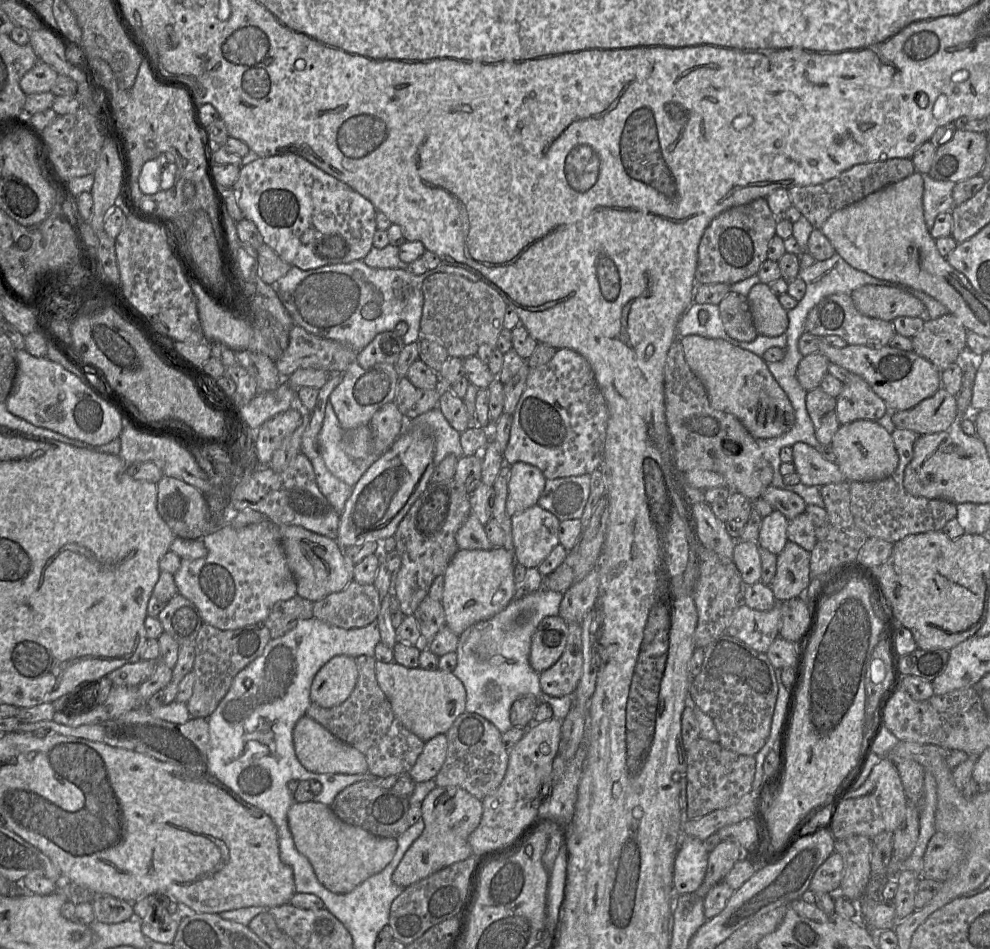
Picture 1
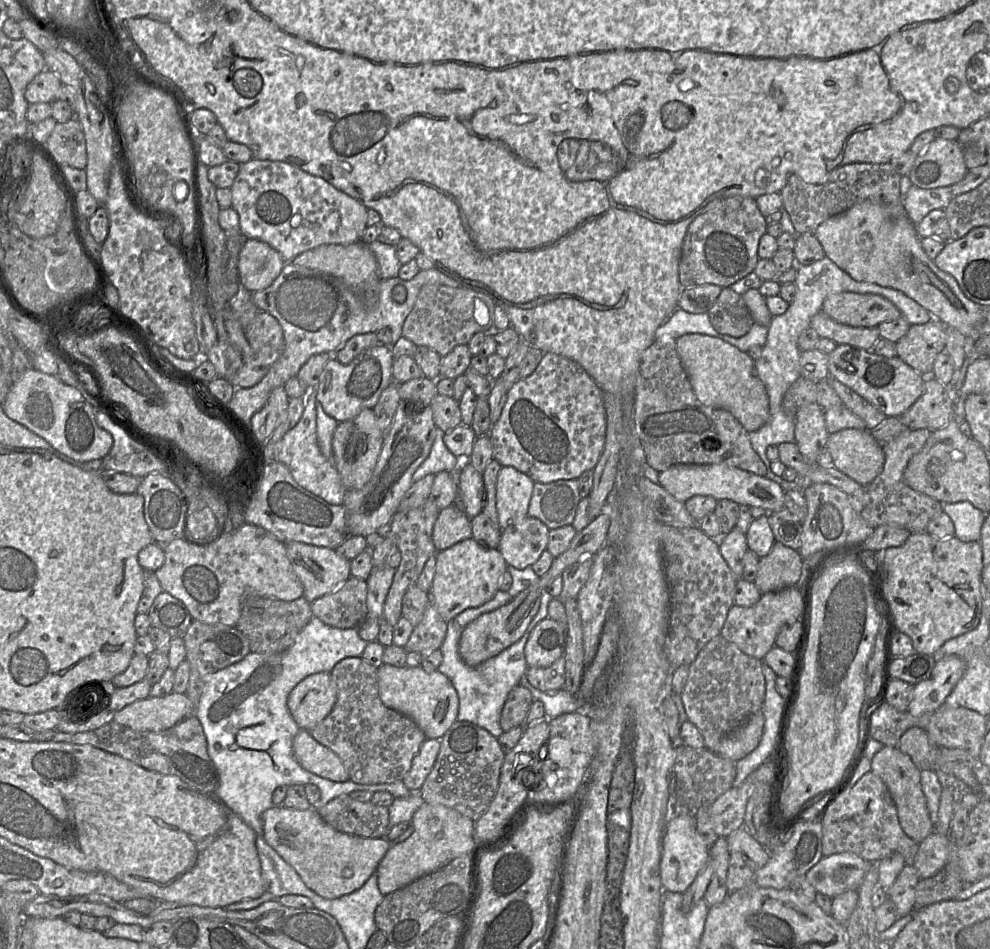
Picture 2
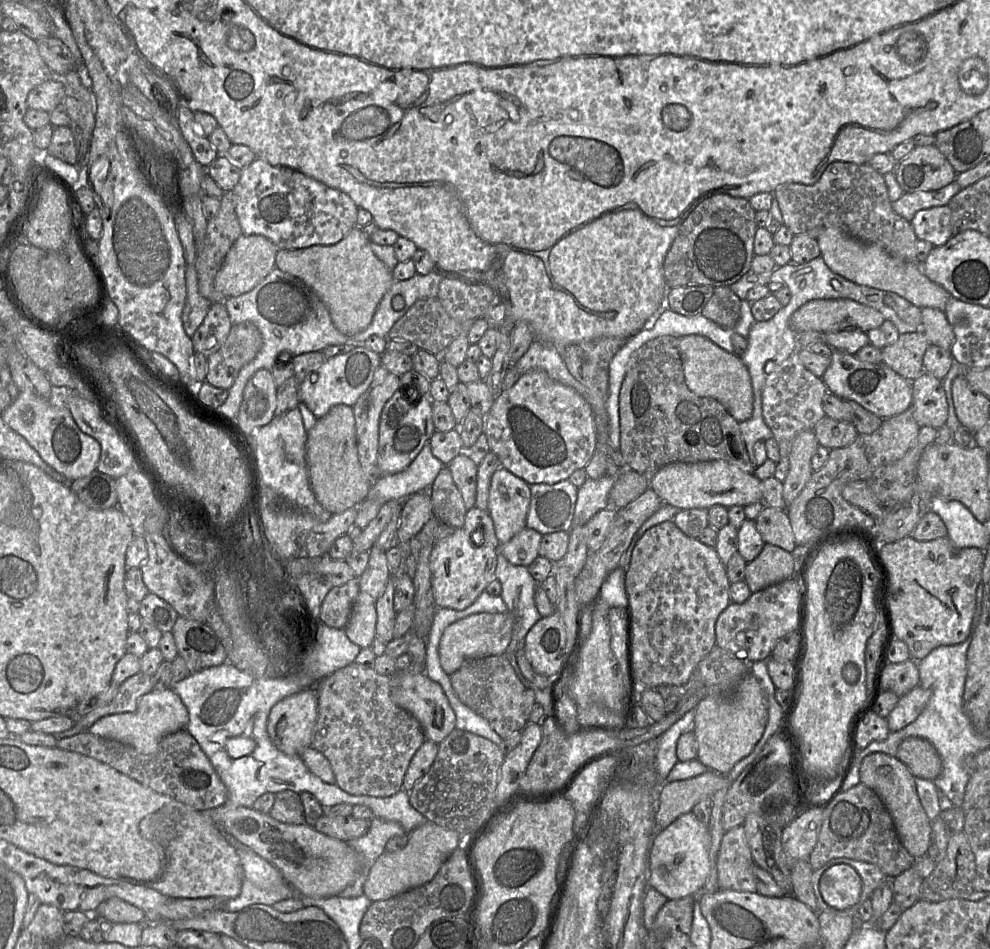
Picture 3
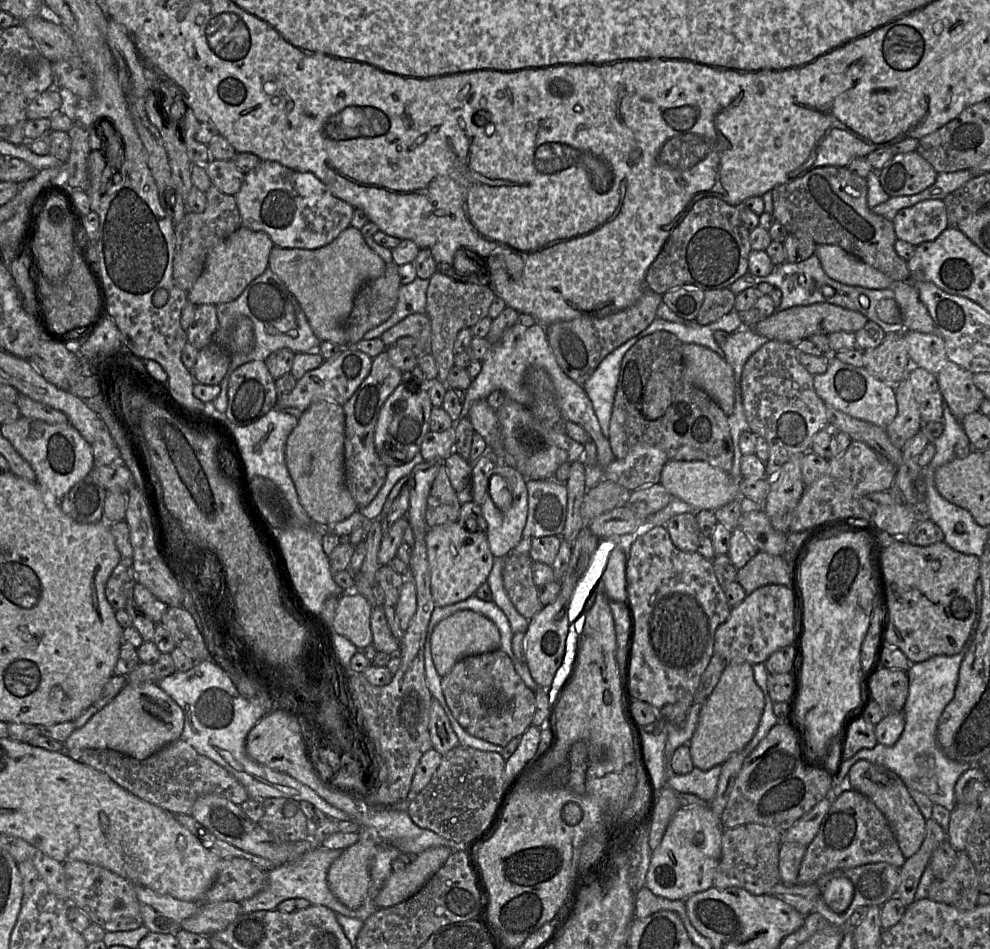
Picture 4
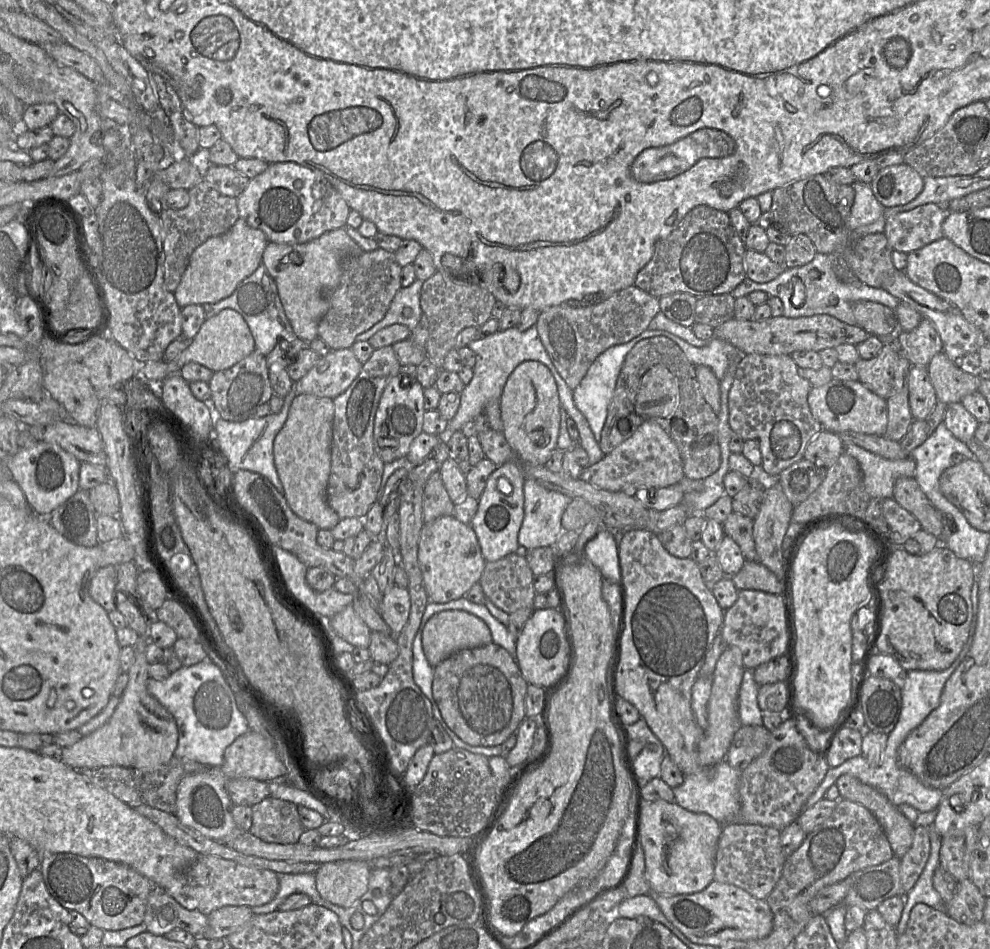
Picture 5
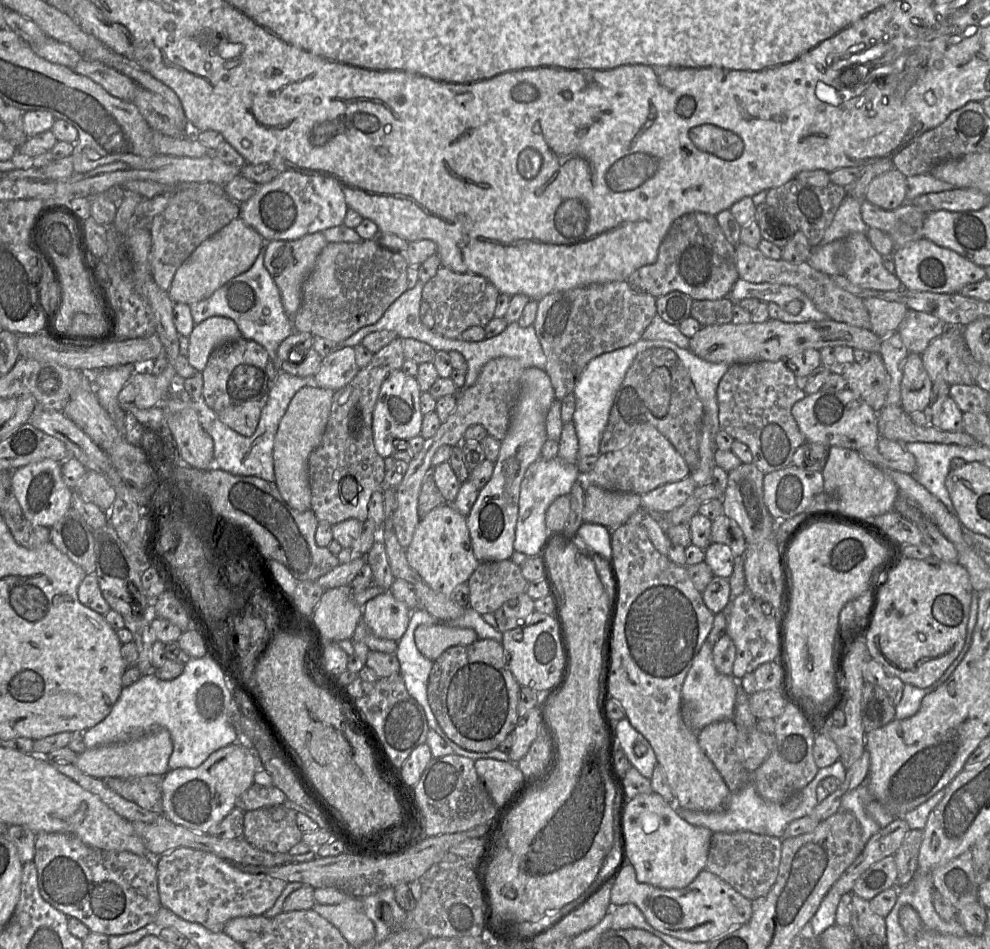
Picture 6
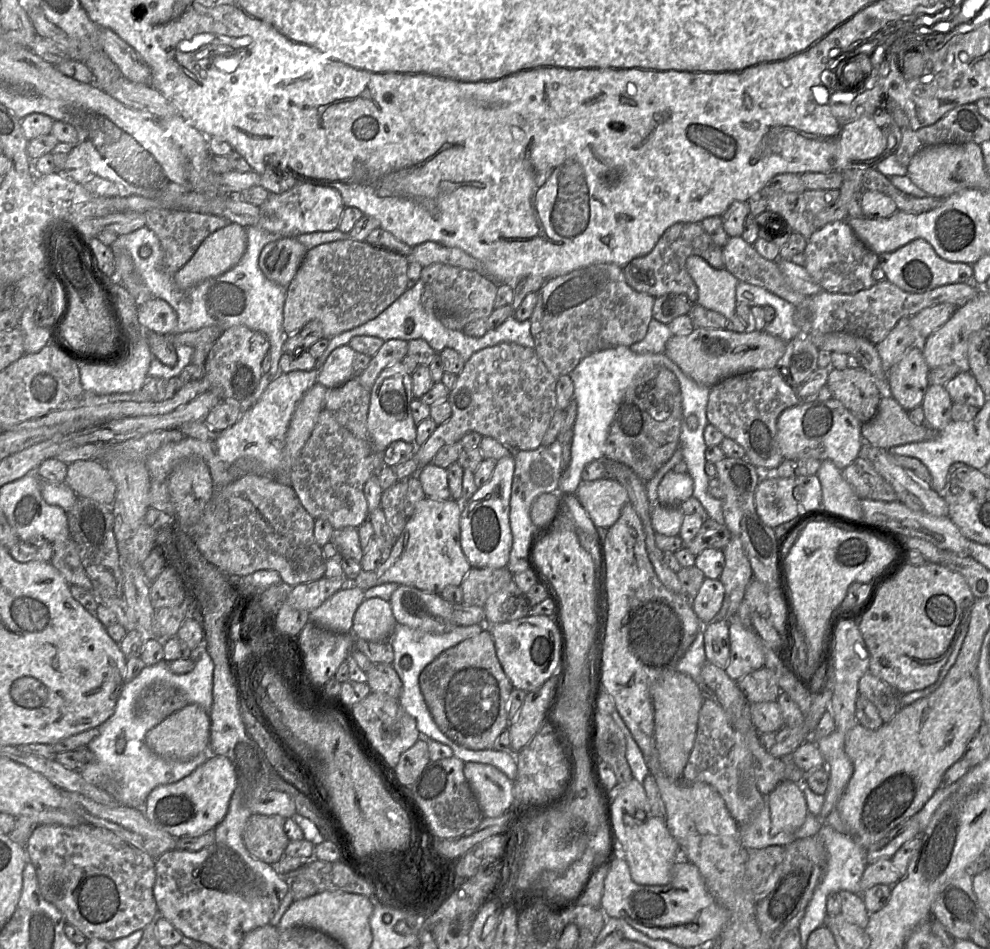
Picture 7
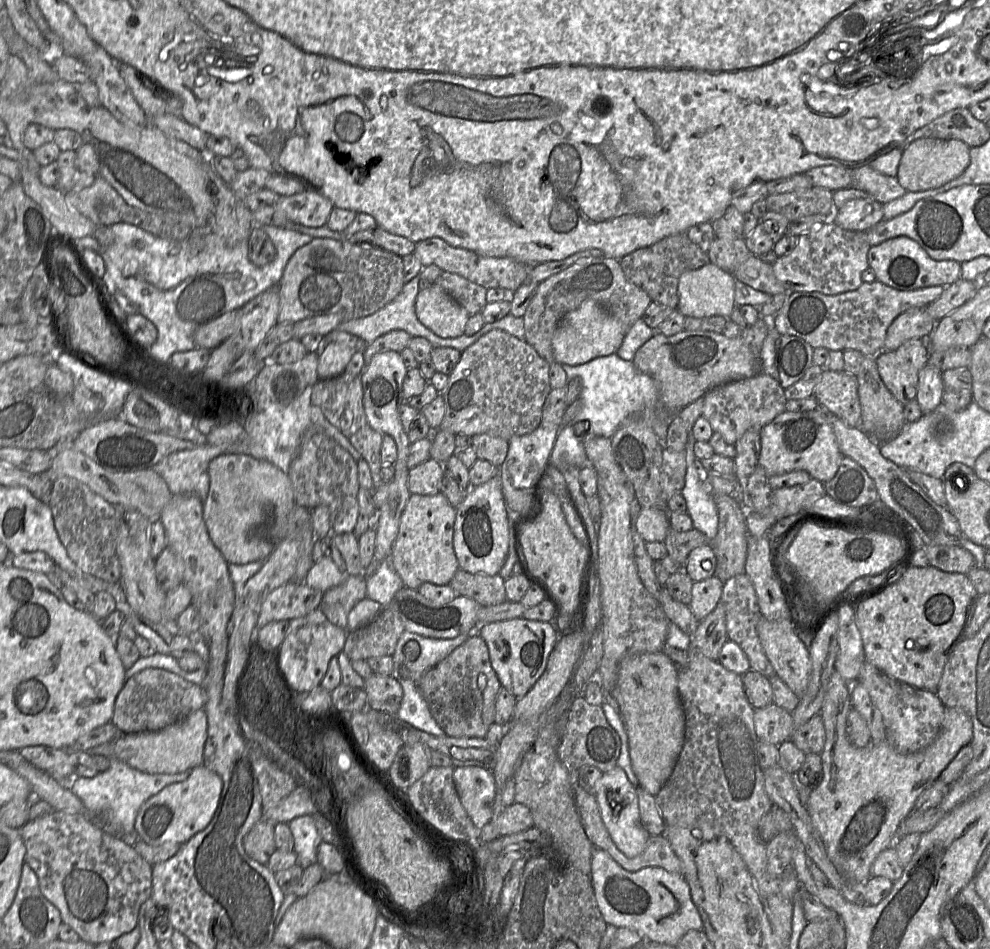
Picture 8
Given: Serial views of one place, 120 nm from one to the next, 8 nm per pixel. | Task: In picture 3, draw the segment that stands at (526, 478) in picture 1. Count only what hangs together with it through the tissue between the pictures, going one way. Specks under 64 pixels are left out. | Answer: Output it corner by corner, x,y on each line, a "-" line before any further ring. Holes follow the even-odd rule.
504,467
498,468
493,473
490,481
487,512
493,521
499,545
508,542
513,536
526,527
529,504
529,484

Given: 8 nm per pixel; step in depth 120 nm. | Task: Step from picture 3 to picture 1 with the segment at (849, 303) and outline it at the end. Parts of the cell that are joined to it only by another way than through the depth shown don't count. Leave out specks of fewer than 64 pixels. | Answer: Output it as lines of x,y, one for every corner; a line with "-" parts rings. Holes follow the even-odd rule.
864,285
850,295
856,309
871,318
893,321
900,316
925,317
924,304
899,288

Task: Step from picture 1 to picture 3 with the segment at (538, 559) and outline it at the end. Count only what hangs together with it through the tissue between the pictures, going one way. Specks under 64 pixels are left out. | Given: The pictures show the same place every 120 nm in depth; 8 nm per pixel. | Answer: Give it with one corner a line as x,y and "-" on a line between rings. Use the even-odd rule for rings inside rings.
525,527
508,542
500,544
498,552
511,564
528,567
539,555
542,536
538,531

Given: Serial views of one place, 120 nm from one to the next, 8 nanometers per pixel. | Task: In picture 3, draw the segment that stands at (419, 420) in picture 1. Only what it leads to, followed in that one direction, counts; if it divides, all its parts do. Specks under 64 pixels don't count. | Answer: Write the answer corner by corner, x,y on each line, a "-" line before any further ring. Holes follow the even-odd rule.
427,442
405,470
381,475
371,486
367,499
376,500
381,504
388,501
404,501
414,493
429,490
444,466
433,455

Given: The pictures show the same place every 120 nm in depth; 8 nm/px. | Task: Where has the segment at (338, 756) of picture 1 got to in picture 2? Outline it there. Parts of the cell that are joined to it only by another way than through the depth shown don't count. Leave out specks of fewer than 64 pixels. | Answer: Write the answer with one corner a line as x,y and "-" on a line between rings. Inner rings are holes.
299,729
293,741
293,753
298,763
313,774
334,782
349,780
338,755
316,741
308,730

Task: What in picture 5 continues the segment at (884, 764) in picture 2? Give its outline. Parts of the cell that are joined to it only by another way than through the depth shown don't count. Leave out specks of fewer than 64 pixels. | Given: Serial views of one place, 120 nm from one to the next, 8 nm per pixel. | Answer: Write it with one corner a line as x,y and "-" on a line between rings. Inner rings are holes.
849,774
841,775
835,782
840,798
856,802
867,808
881,825
897,858
910,849
915,825
898,806
874,787
862,783

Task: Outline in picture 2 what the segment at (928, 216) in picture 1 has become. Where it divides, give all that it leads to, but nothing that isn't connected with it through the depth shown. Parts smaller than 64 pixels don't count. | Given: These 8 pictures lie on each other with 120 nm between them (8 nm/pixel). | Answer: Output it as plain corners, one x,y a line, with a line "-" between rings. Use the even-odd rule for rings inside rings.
910,184
902,197
902,213
917,225
930,211
944,210
952,198
951,186
924,189

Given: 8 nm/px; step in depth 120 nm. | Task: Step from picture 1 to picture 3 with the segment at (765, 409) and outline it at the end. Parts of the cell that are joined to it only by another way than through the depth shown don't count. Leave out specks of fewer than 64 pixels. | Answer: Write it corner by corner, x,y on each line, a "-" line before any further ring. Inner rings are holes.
695,334
678,338
678,348
685,382
694,394
718,400
739,423
752,417
752,379
747,366
738,355
725,351
704,336

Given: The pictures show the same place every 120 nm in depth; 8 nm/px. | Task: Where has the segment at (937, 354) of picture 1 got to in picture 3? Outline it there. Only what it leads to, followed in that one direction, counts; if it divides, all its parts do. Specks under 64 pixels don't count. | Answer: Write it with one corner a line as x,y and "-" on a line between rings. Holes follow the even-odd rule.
921,330
900,334
894,343
881,350
881,362
903,378
913,381
924,372
923,356
929,345

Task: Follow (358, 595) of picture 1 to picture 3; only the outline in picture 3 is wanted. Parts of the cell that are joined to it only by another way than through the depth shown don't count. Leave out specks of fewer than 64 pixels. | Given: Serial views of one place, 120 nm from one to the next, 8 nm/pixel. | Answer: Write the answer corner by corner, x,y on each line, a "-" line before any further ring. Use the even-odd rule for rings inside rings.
358,579
331,588
320,609
319,621
335,629
344,629
360,593

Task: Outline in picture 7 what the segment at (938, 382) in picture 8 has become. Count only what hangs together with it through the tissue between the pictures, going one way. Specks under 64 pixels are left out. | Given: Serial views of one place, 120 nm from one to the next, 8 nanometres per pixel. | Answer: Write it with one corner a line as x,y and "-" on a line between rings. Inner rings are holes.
930,384
921,403
925,415
925,423
934,430
943,429
952,421
952,404
953,401
945,386

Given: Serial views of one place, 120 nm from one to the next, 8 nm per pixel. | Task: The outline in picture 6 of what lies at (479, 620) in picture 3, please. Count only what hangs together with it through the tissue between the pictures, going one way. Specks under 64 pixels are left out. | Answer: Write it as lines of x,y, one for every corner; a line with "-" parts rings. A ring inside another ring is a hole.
443,623
420,625
414,632
414,640
422,655
433,662
452,646
466,646
478,640
471,628
453,628

